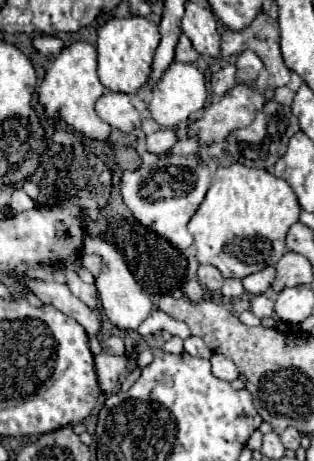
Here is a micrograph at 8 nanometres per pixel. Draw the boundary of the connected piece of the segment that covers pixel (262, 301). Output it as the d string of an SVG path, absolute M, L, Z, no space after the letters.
M258 295L250 301L250 311L256 315L256 317L276 317L274 313L274 301L268 297L268 295Z

